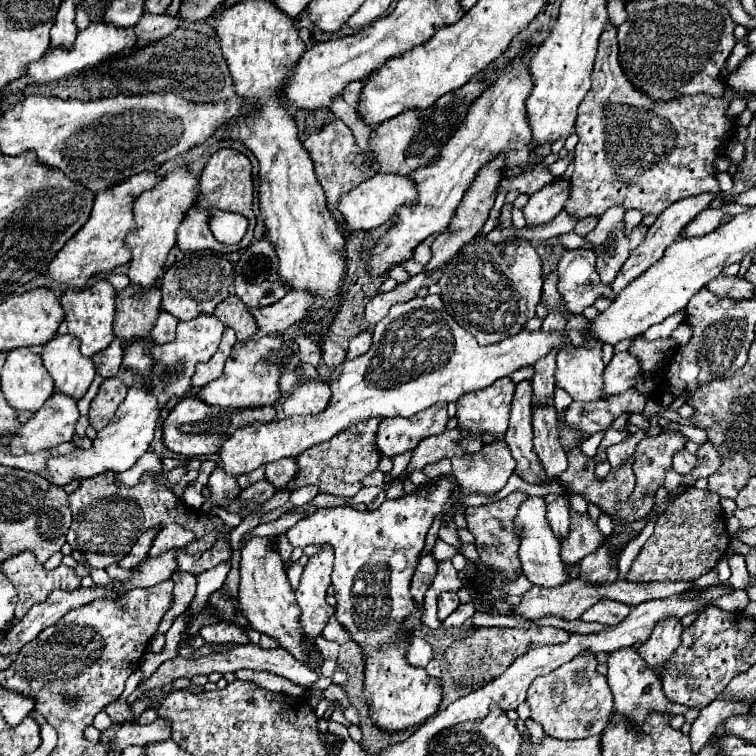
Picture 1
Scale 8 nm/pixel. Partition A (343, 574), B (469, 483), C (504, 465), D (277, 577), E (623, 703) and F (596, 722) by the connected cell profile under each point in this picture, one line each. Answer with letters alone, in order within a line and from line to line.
A
B C
D
E
F

